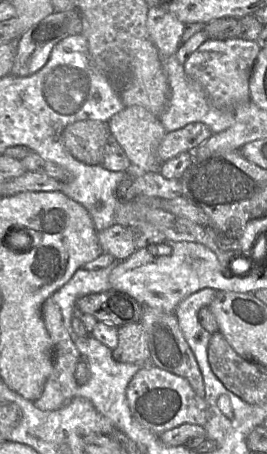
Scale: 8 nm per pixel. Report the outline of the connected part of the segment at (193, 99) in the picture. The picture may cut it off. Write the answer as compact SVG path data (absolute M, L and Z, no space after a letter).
M176 54L163 59L162 66L170 87L168 106L160 116L160 121L166 133L181 129L194 122L205 124L213 134L220 133L233 126L235 119L232 111L217 109L208 102L200 85L186 75L184 64L178 61Z

